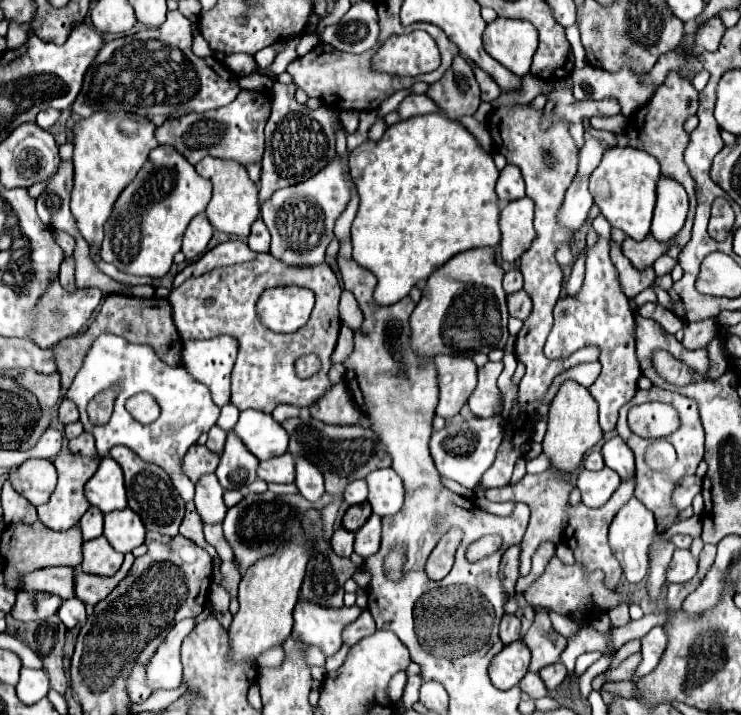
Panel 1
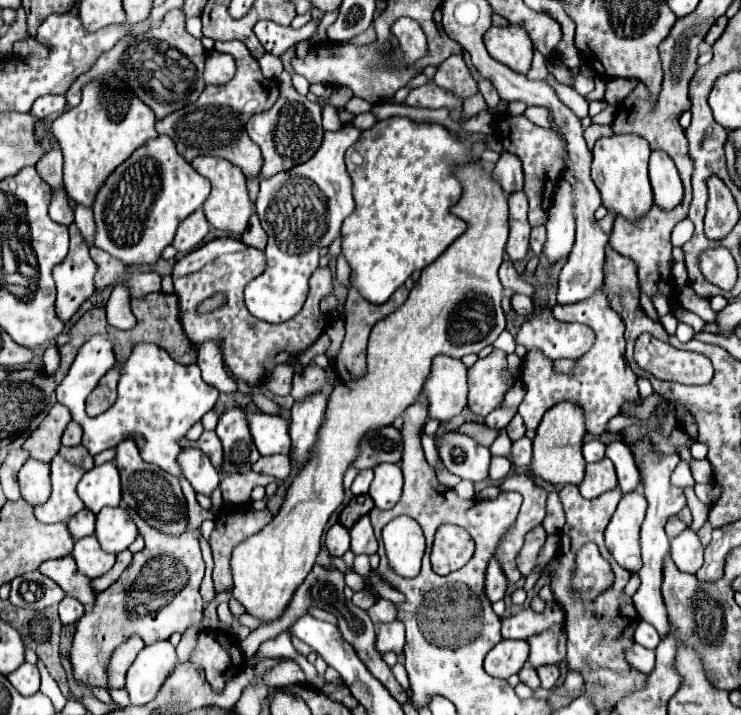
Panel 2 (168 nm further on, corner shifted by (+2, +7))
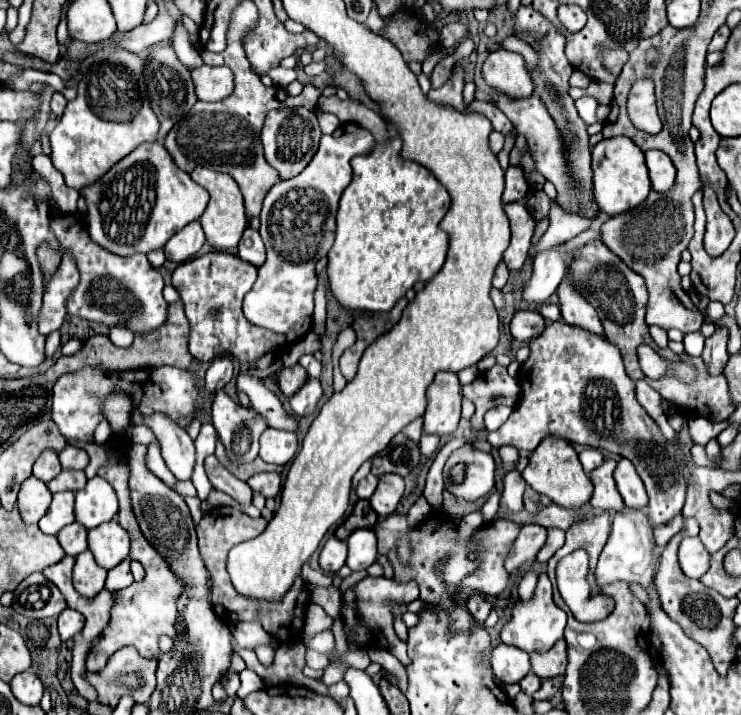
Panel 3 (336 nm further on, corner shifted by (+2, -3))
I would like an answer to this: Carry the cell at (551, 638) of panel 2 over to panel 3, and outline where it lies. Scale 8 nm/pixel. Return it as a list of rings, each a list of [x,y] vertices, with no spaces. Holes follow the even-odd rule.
[[[565,639],[557,641],[545,653],[531,653],[531,669],[541,679],[559,677],[559,675],[565,673],[565,667],[567,667],[567,645],[565,645]]]

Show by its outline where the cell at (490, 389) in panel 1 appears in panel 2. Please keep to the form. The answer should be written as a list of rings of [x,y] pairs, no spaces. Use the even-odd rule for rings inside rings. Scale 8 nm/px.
[[[493,349],[491,355],[479,359],[467,373],[469,381],[469,409],[475,415],[487,417],[501,401],[503,395],[515,383],[515,377],[507,371],[505,353]]]

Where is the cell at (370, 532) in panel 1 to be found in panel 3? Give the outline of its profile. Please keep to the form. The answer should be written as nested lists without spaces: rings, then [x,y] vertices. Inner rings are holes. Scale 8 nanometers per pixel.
[[[373,529],[353,531],[353,535],[349,535],[349,539],[347,539],[347,545],[349,545],[347,565],[353,571],[367,569],[369,565],[375,563],[375,559],[377,559],[377,539],[373,535]]]

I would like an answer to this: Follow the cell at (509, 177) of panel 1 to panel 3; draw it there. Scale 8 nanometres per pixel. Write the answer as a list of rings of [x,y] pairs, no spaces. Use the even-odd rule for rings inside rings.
[[[509,167],[505,171],[505,193],[503,193],[503,203],[513,203],[513,201],[523,201],[529,191],[529,185],[523,177],[521,167]]]

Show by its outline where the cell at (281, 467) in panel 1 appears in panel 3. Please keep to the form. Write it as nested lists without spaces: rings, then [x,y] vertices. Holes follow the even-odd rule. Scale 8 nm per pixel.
[[[273,471],[273,473],[255,473],[253,477],[249,477],[247,483],[253,491],[263,493],[265,497],[275,497],[281,491],[281,475],[277,471]]]

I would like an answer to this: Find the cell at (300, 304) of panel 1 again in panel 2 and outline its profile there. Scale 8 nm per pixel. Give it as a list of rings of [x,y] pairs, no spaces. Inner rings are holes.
[[[345,123],[339,131],[325,131],[321,147],[309,161],[261,181],[255,209],[269,235],[265,249],[267,265],[265,271],[245,287],[245,305],[257,319],[283,323],[301,311],[309,291],[309,277],[319,267],[319,249],[335,241],[343,219],[355,209],[351,179],[343,157],[359,135],[361,129],[351,123]]]

